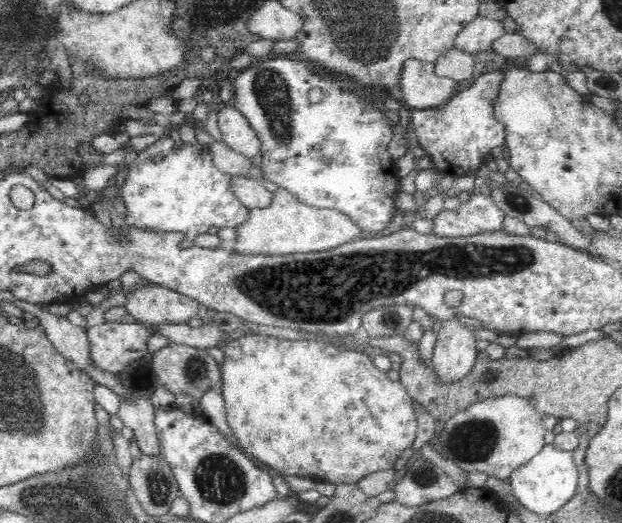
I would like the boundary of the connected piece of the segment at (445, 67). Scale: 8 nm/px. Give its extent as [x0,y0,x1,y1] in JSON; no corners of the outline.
[434,47,476,85]

